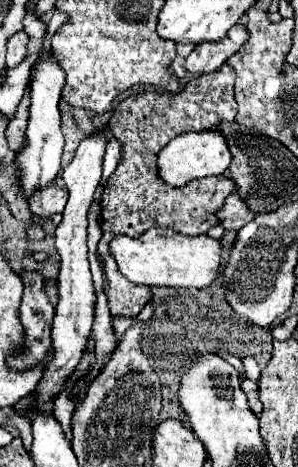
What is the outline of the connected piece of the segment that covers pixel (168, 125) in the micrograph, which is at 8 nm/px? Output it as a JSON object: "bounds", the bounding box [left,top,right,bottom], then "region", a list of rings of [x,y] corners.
{"bounds":[99,63,237,317],"region":[[[225,63],[215,73],[193,77],[181,91],[177,93],[139,93],[127,97],[117,105],[109,119],[109,129],[117,141],[121,141],[121,161],[115,173],[107,179],[101,195],[101,231],[103,237],[99,241],[99,253],[105,261],[105,273],[109,285],[105,287],[105,295],[109,299],[111,315],[135,317],[145,303],[151,299],[151,293],[143,285],[131,285],[127,279],[119,277],[119,269],[113,257],[107,253],[107,245],[111,237],[117,233],[127,233],[129,237],[139,237],[151,227],[169,227],[187,235],[203,235],[209,227],[219,225],[215,221],[215,209],[223,205],[225,197],[235,189],[235,183],[223,175],[207,177],[199,181],[191,181],[191,185],[183,189],[171,189],[163,185],[155,175],[155,161],[159,151],[177,135],[187,131],[207,131],[217,127],[223,121],[233,121],[237,113],[237,101],[233,97],[233,81],[235,73]]]}

